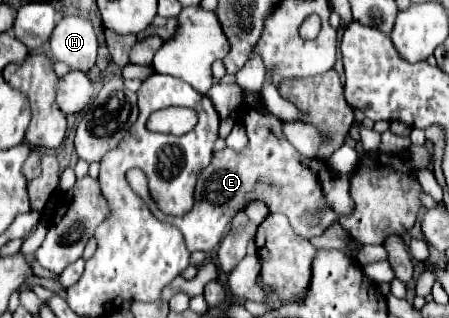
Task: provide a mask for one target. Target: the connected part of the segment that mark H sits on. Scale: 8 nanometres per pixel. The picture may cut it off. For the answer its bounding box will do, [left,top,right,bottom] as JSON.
[49,17,97,71]

